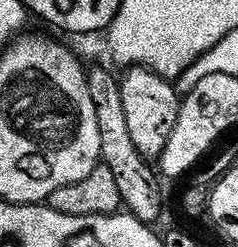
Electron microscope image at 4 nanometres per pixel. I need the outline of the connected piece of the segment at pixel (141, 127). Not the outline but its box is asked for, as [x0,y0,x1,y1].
[118,66,180,161]

